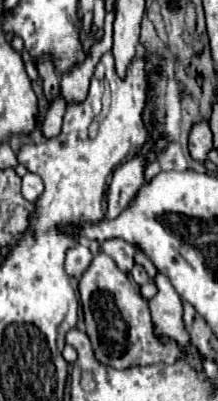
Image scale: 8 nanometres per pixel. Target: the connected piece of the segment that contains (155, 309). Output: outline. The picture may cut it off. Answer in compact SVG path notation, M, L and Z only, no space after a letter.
M157 274L155 284L159 292L153 300L149 300L149 310L153 316L153 324L157 328L157 334L175 338L187 356L195 356L195 350L189 342L189 334L183 328L183 318L181 318L183 308L181 308L179 294L171 286L169 278L163 274Z

